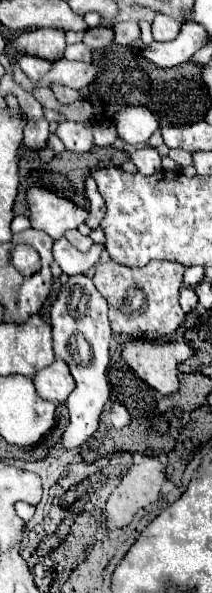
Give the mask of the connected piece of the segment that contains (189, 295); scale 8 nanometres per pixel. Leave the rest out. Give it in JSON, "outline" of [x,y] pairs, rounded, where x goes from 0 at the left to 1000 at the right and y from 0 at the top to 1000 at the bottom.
{"outline":[[[858,484],[849,487],[849,518],[868,521],[868,528],[896,528],[925,518],[925,497],[906,484]]]}

